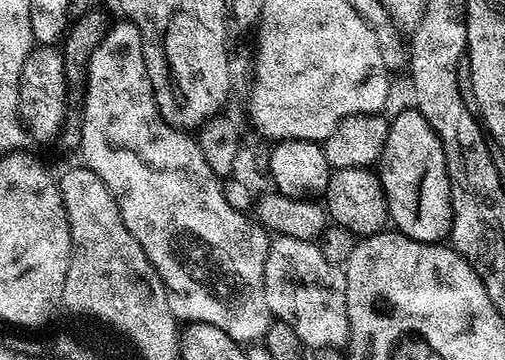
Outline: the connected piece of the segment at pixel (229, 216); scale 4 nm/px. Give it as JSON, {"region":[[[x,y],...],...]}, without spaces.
{"region":[[[115,21],[111,25],[110,30],[104,36],[104,40],[96,48],[96,52],[92,52],[90,63],[84,68],[86,71],[86,85],[84,87],[86,104],[83,104],[81,109],[81,161],[92,172],[96,172],[96,176],[100,176],[100,180],[104,180],[108,192],[112,192],[112,196],[120,208],[120,216],[124,220],[128,232],[132,232],[132,236],[136,236],[140,248],[144,248],[144,252],[148,256],[152,268],[160,276],[162,285],[166,288],[168,308],[174,313],[174,317],[178,319],[179,323],[207,322],[216,328],[220,328],[220,332],[228,332],[228,336],[232,336],[240,344],[257,343],[259,340],[265,339],[272,321],[272,315],[268,308],[268,300],[264,296],[264,264],[268,260],[271,235],[249,213],[246,213],[247,215],[241,214],[226,199],[226,194],[222,191],[223,183],[220,181],[218,175],[212,172],[212,168],[208,168],[208,160],[204,160],[204,152],[200,152],[197,137],[190,135],[189,138],[186,135],[189,133],[185,129],[168,124],[162,119],[158,111],[158,105],[154,99],[152,80],[148,80],[148,68],[144,60],[144,48],[142,47],[142,33],[140,32],[140,28],[136,28],[136,24],[132,21],[121,21]]]}

